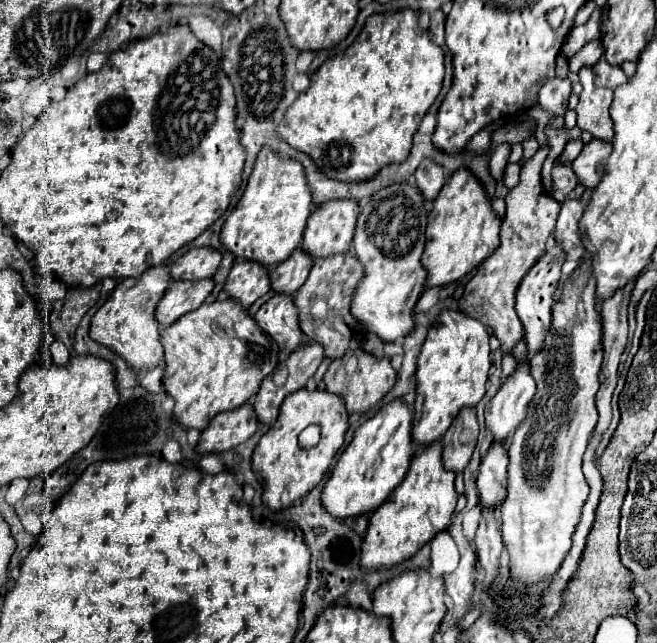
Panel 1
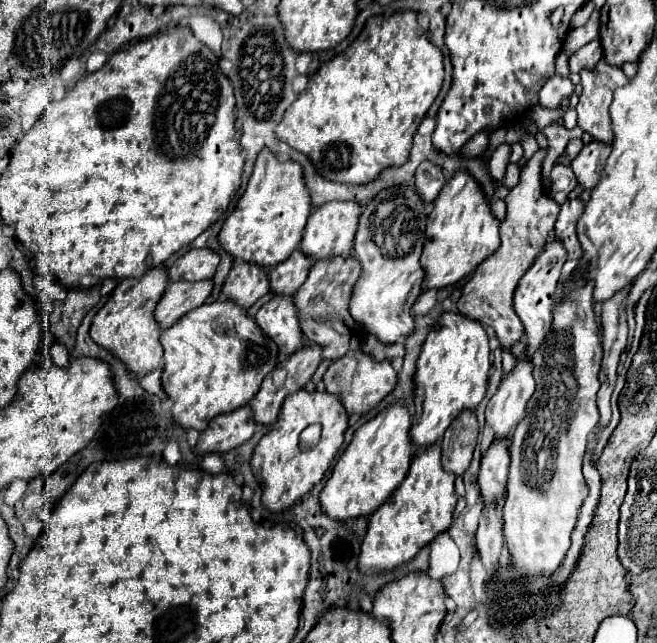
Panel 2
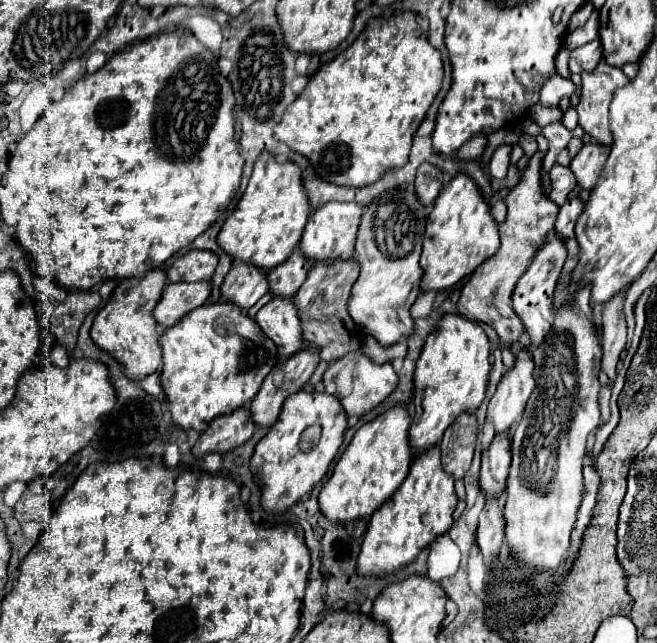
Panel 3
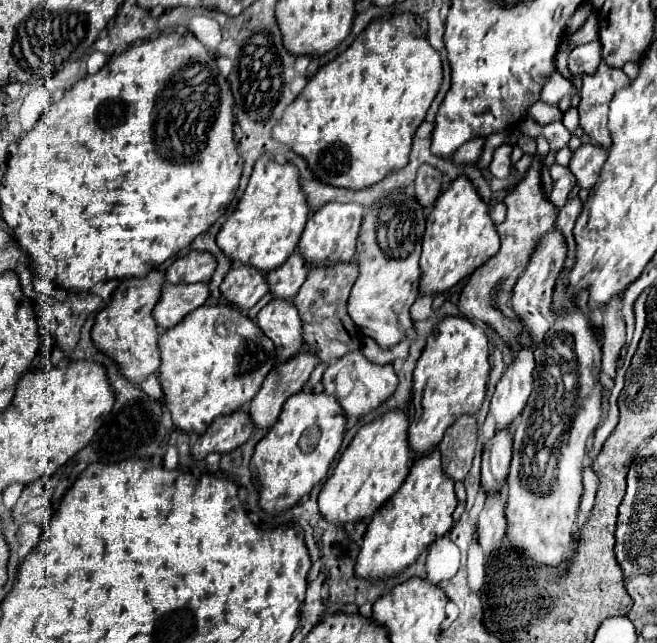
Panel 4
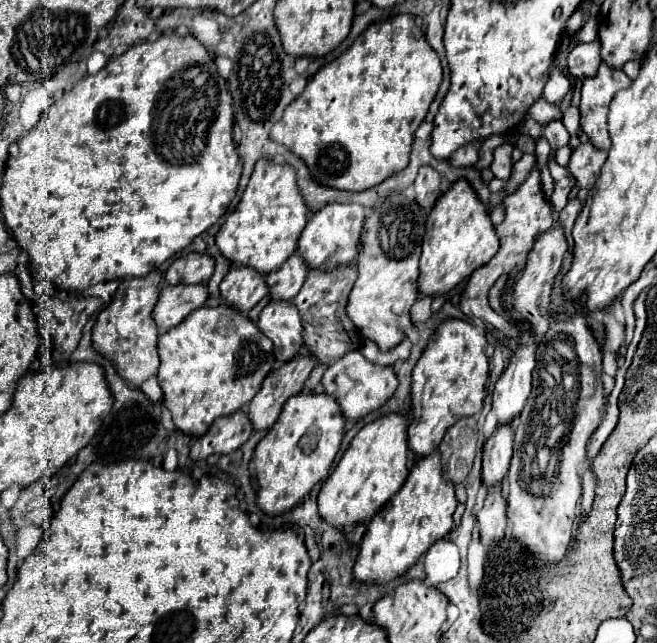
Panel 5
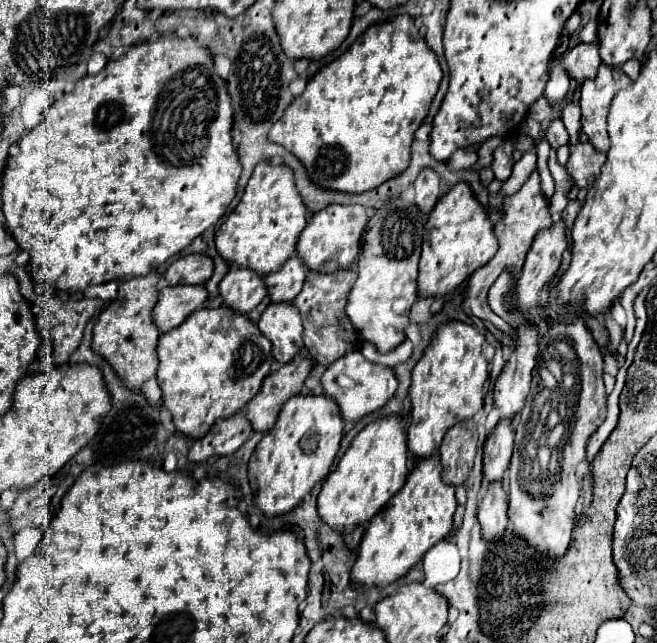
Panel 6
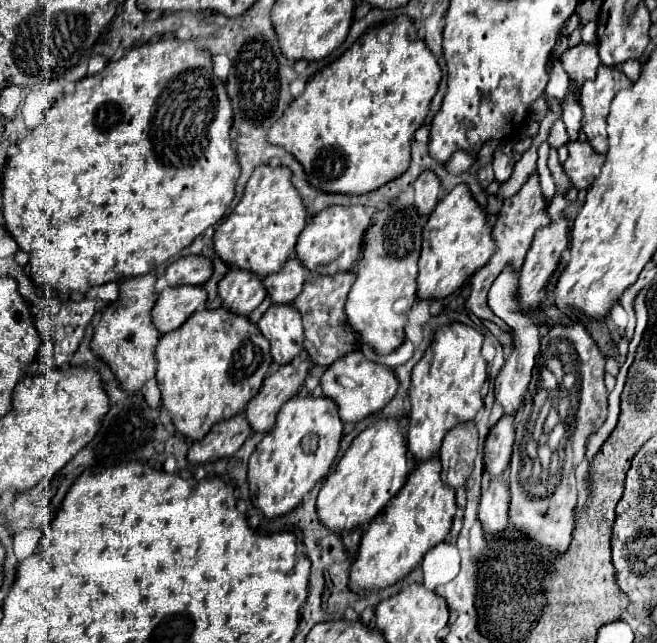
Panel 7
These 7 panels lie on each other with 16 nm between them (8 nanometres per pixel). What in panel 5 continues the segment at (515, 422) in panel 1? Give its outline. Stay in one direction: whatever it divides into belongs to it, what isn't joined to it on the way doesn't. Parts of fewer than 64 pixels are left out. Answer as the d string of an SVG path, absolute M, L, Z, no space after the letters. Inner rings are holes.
M522 328L520 348L512 354L512 360L496 382L492 394L492 412L498 418L498 426L514 422L532 392L532 370L536 366L534 352L534 336L526 328Z

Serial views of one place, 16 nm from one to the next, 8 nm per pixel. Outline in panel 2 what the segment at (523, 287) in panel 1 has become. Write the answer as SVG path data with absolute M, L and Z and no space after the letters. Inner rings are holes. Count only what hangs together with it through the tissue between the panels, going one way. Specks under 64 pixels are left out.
M554 240L552 246L548 246L542 256L536 258L536 264L532 264L532 268L522 276L518 288L516 288L516 296L514 296L514 308L516 314L520 316L524 330L526 330L526 338L528 338L528 352L534 354L542 344L546 334L550 332L550 324L552 324L552 306L554 306L554 290L558 286L560 280L560 270L562 264L566 262L566 250L562 248L562 244L558 244Z

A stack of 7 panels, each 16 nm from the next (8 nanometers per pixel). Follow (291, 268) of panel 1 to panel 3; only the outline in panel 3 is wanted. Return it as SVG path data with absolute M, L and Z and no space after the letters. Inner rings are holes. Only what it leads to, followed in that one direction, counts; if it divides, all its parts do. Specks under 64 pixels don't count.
M294 250L286 262L282 262L280 266L268 272L270 292L274 296L294 296L298 288L304 284L310 268L312 268L312 260L304 258L302 252Z

